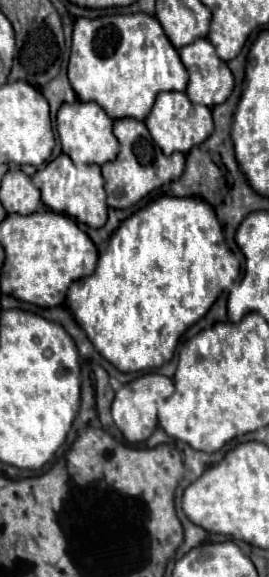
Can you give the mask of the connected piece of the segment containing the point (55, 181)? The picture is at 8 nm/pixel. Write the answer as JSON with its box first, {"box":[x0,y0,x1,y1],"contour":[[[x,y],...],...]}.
{"box":[32,155,108,229],"contour":[[[60,155],[32,177],[32,183],[36,189],[42,193],[42,203],[54,211],[54,213],[64,213],[80,223],[86,223],[88,227],[100,229],[104,227],[108,219],[108,205],[106,205],[106,193],[104,193],[104,179],[100,173],[98,165],[74,165],[68,155]]]}

